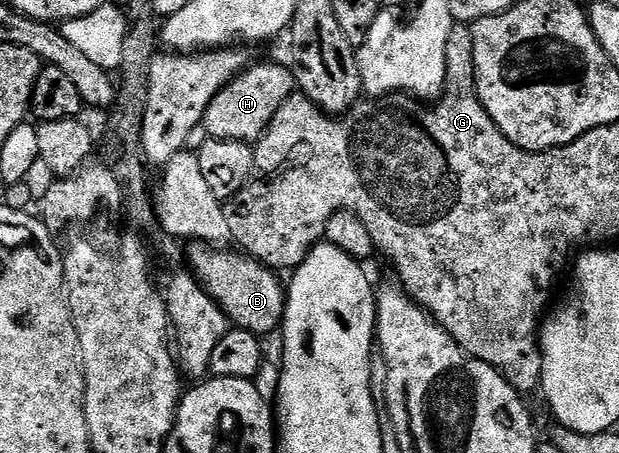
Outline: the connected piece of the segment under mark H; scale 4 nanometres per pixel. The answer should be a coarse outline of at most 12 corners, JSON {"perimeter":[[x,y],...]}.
{"perimeter":[[255,65],[209,103],[207,136],[258,142],[296,92],[283,65]]}

